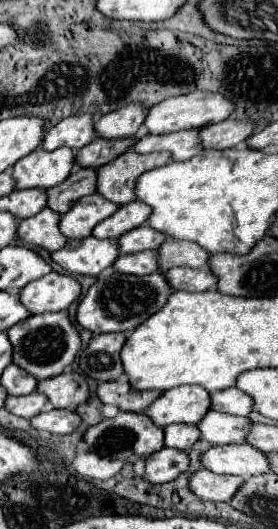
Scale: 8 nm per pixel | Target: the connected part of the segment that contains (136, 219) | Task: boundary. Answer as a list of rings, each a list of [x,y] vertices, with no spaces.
[[[133,201],[129,205],[119,207],[111,217],[103,219],[95,229],[93,229],[93,237],[97,239],[117,239],[123,233],[127,233],[129,229],[141,227],[147,217],[151,215],[151,207],[145,207],[145,203]]]

